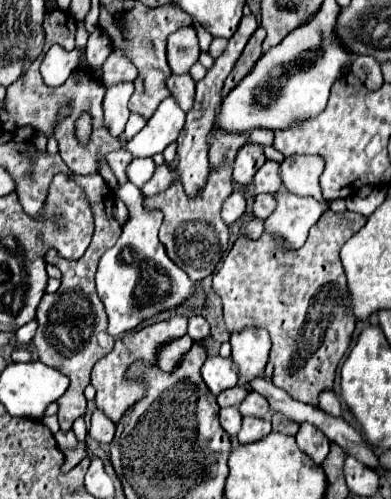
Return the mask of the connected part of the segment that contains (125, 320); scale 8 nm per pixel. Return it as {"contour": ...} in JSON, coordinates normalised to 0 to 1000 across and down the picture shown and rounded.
{"contour":[[[304,367],[299,395],[325,411],[335,439],[315,451],[299,487],[274,499],[248,535],[243,567],[248,591],[263,603],[274,627],[274,667],[304,675],[309,667],[340,663],[355,647],[396,635],[412,623],[458,615],[494,591],[494,563],[427,515],[402,463],[417,443],[412,423],[376,423],[366,415],[366,387],[340,367]]]}

